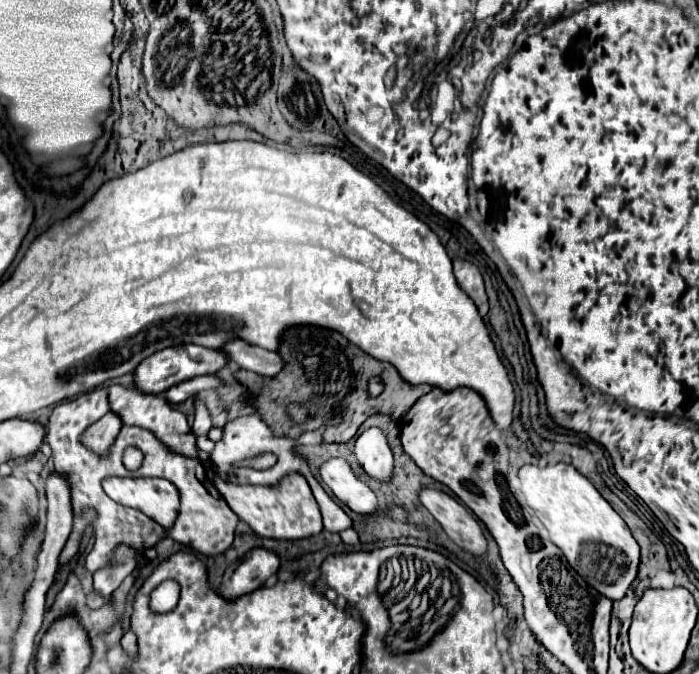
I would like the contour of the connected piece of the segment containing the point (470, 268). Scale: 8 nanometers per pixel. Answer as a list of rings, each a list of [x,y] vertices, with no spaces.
[[[455,257],[455,259],[453,259],[453,273],[455,273],[455,277],[457,277],[459,287],[475,301],[481,317],[485,317],[487,311],[489,311],[489,299],[487,299],[485,283],[483,283],[481,271],[477,269],[477,265],[469,263],[467,259]]]

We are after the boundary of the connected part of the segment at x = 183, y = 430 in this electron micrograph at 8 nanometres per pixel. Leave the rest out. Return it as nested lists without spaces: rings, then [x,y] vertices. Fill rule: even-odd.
[[[111,385],[109,387],[109,405],[111,405],[111,411],[115,411],[123,419],[123,423],[131,423],[131,425],[143,427],[156,434],[158,439],[171,449],[171,453],[185,455],[185,457],[191,457],[191,459],[199,459],[199,455],[197,455],[197,435],[187,425],[187,417],[181,411],[171,409],[171,405],[167,403],[165,397],[141,393],[137,387]]]

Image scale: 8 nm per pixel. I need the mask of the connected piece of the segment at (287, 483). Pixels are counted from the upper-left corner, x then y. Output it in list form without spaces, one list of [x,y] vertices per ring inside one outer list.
[[[217,475],[213,477],[213,481],[223,497],[231,497],[231,507],[235,515],[261,537],[295,541],[319,535],[323,531],[323,519],[317,501],[301,475],[287,475],[287,479],[283,479],[279,487],[243,487],[217,479]]]

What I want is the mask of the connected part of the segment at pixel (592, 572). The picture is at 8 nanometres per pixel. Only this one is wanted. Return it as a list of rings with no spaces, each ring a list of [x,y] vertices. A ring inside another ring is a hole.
[[[557,463],[547,467],[523,465],[519,471],[521,491],[549,531],[551,541],[563,551],[569,565],[603,597],[621,599],[639,571],[641,547],[621,515],[603,499],[593,483],[575,467]]]

